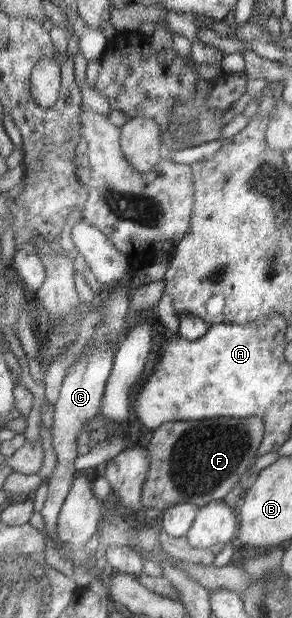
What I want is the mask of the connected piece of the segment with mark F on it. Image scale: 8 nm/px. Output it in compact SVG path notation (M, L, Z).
M214 417L164 423L153 431L148 443L151 465L142 502L161 512L176 504L201 507L208 501L222 500L254 461L256 449L263 443L262 435L264 421L260 417Z

